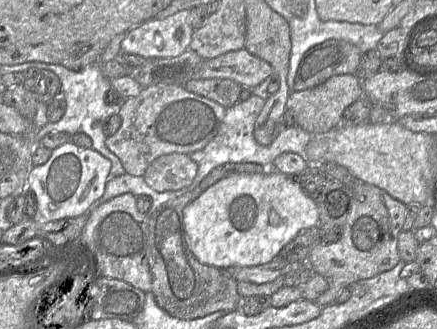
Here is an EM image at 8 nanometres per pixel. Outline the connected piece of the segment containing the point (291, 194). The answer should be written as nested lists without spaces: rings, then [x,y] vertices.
[[[277,170],[267,174],[233,175],[221,179],[183,209],[190,250],[202,264],[220,269],[255,266],[272,261],[300,230],[315,226],[318,218],[315,202],[304,193],[293,177]]]

